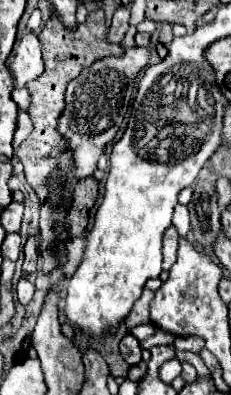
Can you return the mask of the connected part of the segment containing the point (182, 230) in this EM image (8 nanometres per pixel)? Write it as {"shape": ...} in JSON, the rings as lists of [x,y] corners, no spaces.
{"shape":[[[180,203],[176,205],[172,225],[178,229],[180,237],[186,237],[186,233],[190,231],[190,219],[188,219],[188,207],[186,205],[180,205]]]}

